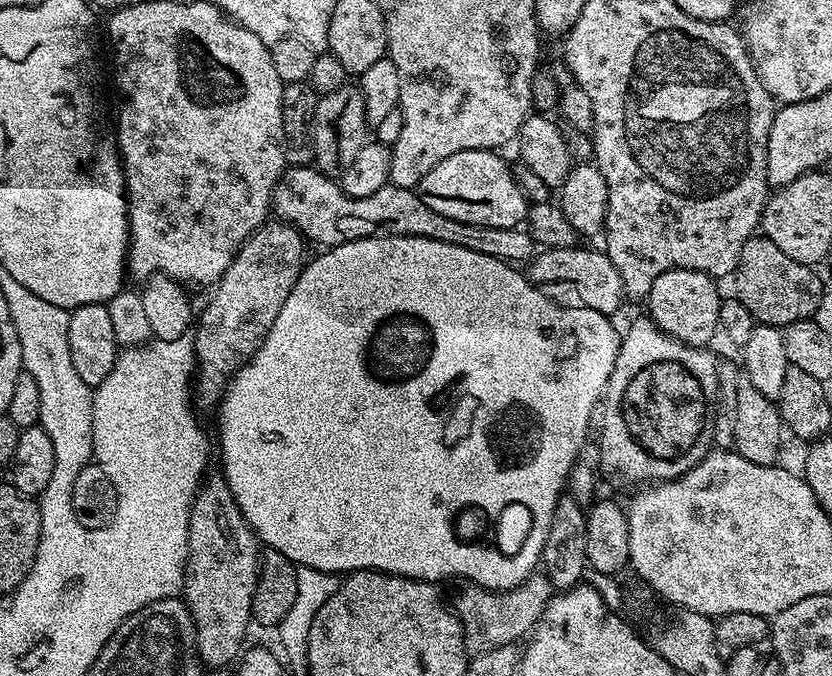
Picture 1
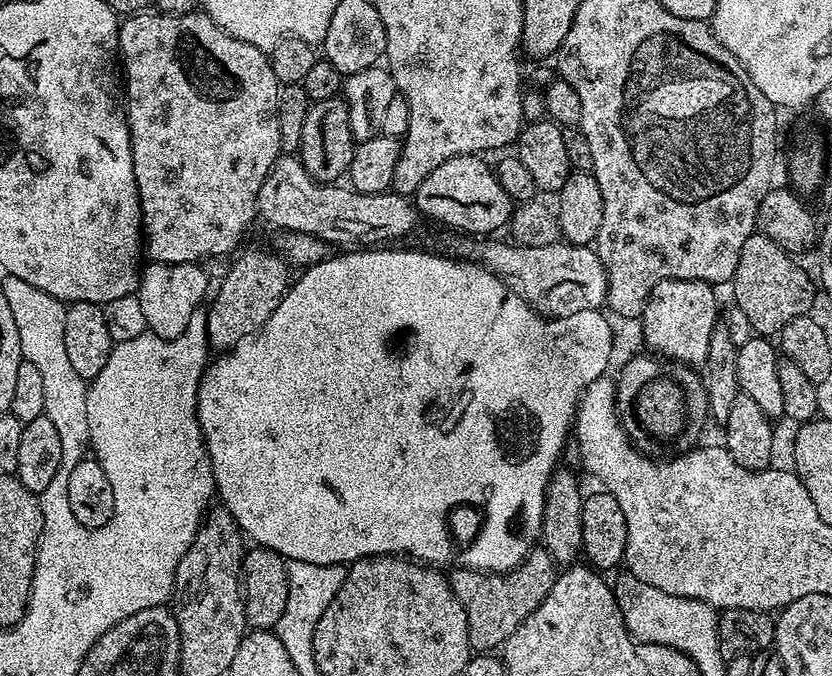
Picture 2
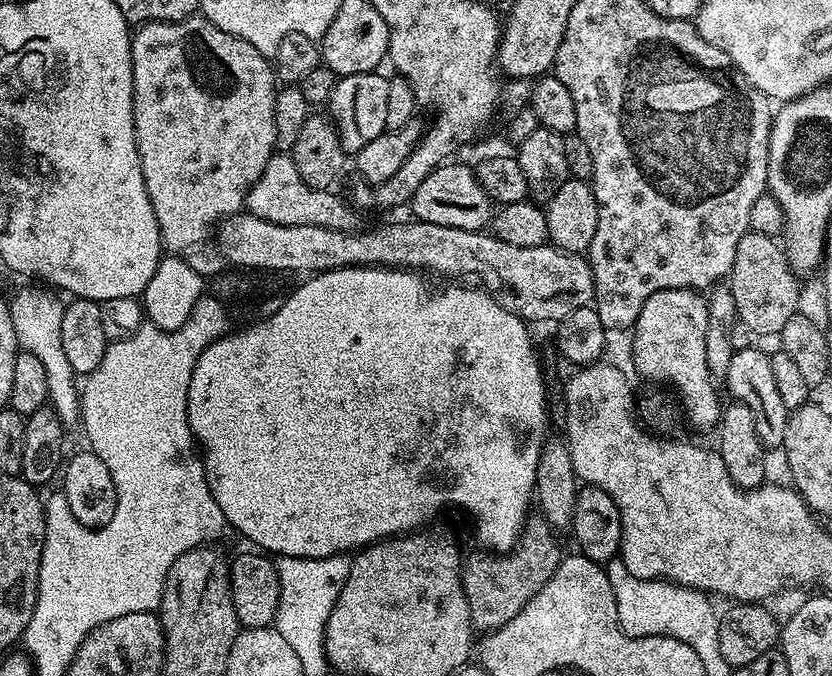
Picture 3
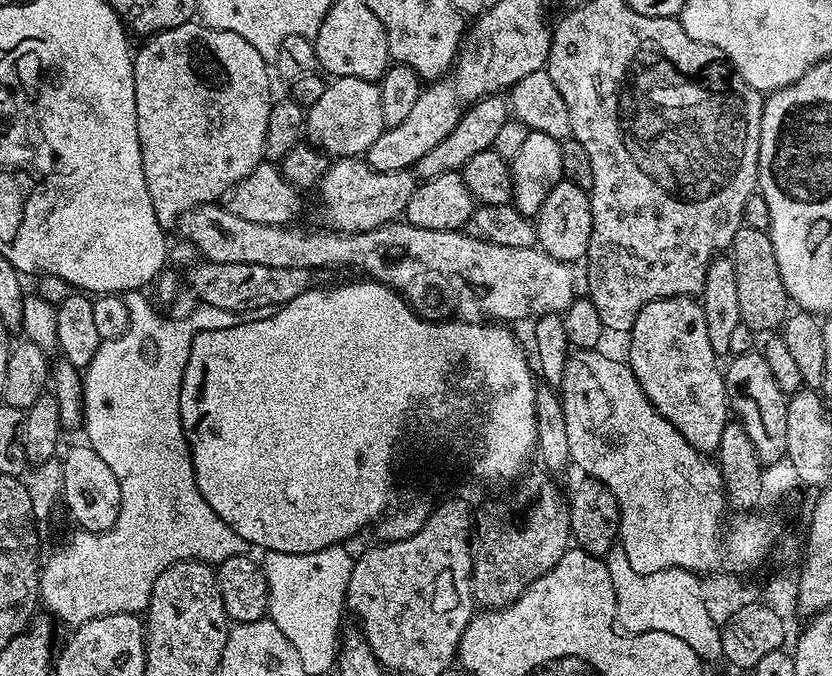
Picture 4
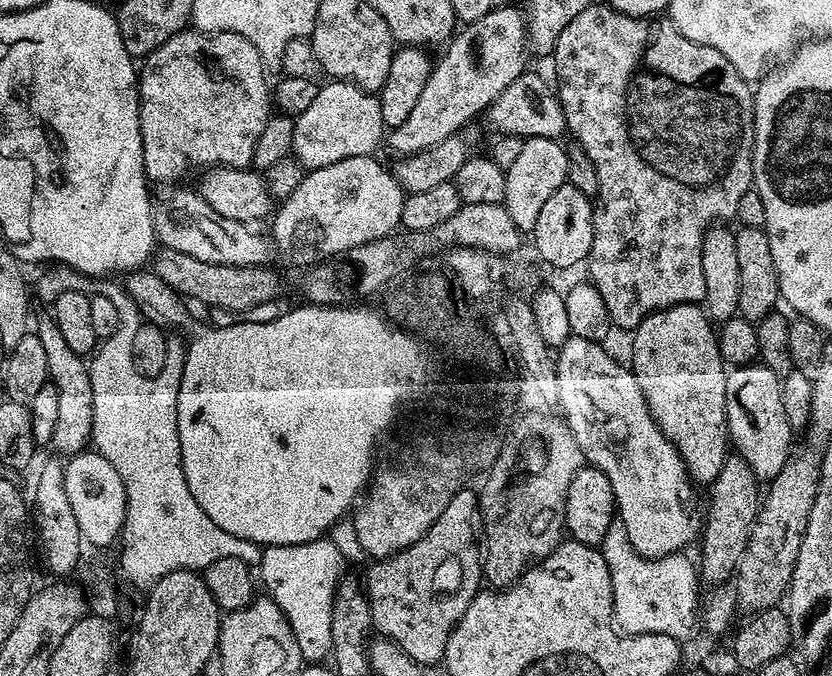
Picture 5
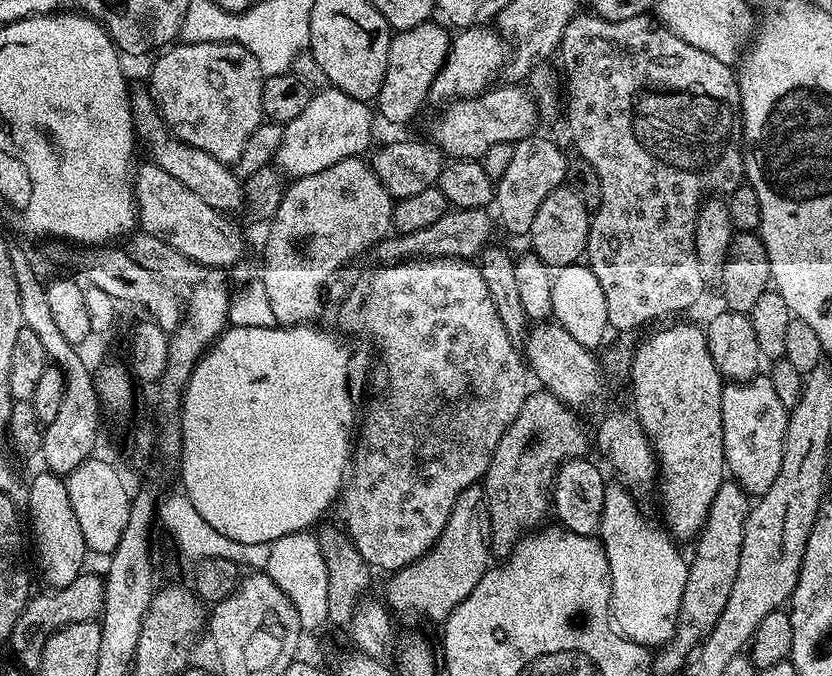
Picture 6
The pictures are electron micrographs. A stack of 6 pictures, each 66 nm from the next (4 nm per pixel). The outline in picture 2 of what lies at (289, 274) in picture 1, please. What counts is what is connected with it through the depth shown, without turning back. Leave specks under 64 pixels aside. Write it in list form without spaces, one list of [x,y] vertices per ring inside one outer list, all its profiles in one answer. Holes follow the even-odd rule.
[[[252,248],[249,252],[243,252],[235,257],[237,260],[233,262],[232,269],[225,274],[212,305],[208,304],[206,308],[208,342],[213,349],[220,348],[216,350],[233,348],[238,341],[254,336],[270,318],[270,314],[274,314],[290,287],[289,265],[283,255],[275,251],[267,252],[264,248]]]

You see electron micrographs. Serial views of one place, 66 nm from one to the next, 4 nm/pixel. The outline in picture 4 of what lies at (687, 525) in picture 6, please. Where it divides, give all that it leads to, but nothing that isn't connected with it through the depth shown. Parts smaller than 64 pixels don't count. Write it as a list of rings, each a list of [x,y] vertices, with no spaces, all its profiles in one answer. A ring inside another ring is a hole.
[[[675,296],[646,302],[638,310],[627,340],[626,363],[638,378],[646,398],[656,407],[656,413],[666,418],[700,453],[715,453],[718,442],[722,442],[722,430],[730,422],[730,405],[722,364],[710,346],[700,300]]]

